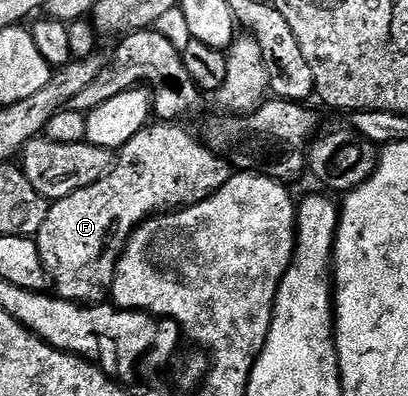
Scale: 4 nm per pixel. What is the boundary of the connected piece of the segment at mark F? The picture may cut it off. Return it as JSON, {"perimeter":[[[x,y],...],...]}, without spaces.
{"perimeter":[[[159,121],[137,131],[118,150],[111,169],[100,181],[73,191],[48,208],[37,244],[54,296],[76,303],[102,302],[115,278],[119,256],[138,226],[148,217],[209,199],[232,175],[228,158],[208,149],[183,123]]]}

